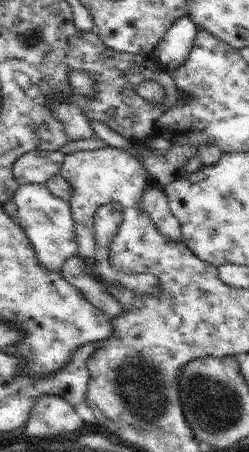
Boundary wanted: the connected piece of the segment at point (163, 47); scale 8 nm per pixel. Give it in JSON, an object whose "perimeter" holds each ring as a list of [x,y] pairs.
{"perimeter":[[[183,16],[165,33],[151,56],[157,60],[163,70],[172,73],[189,56],[197,31],[192,18]]]}

